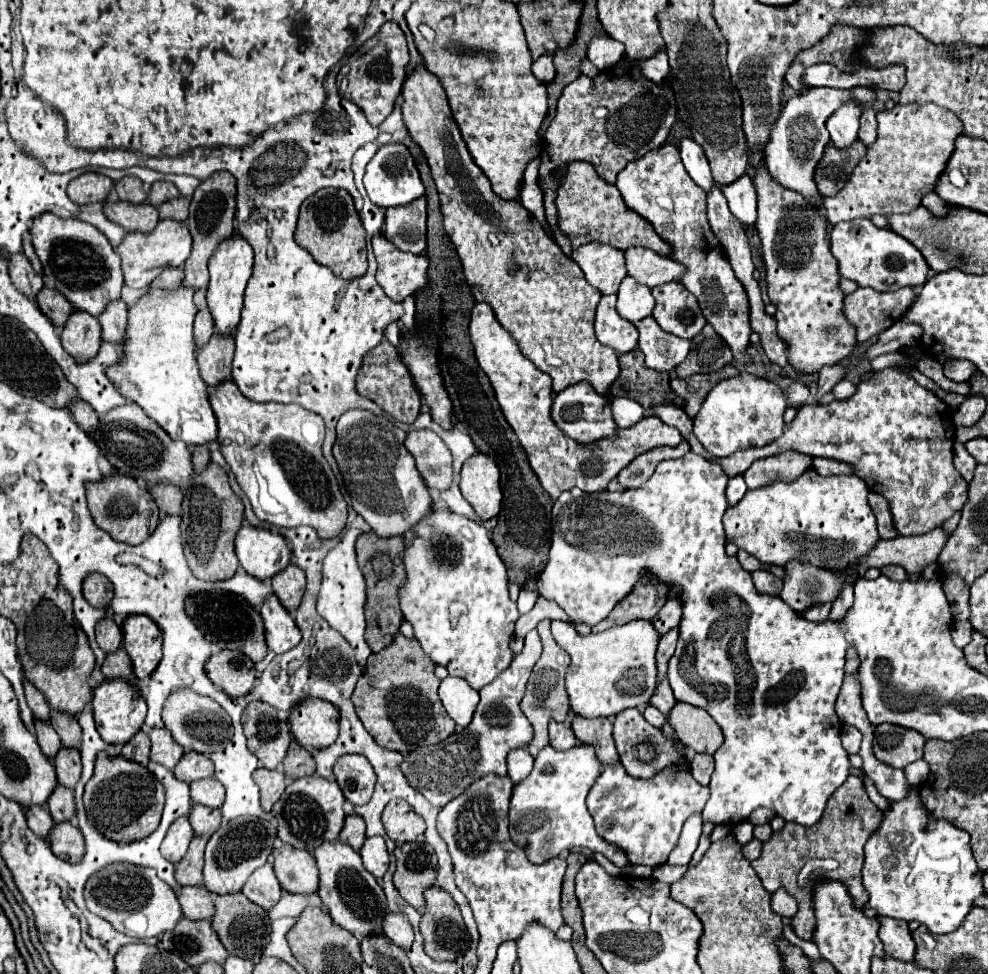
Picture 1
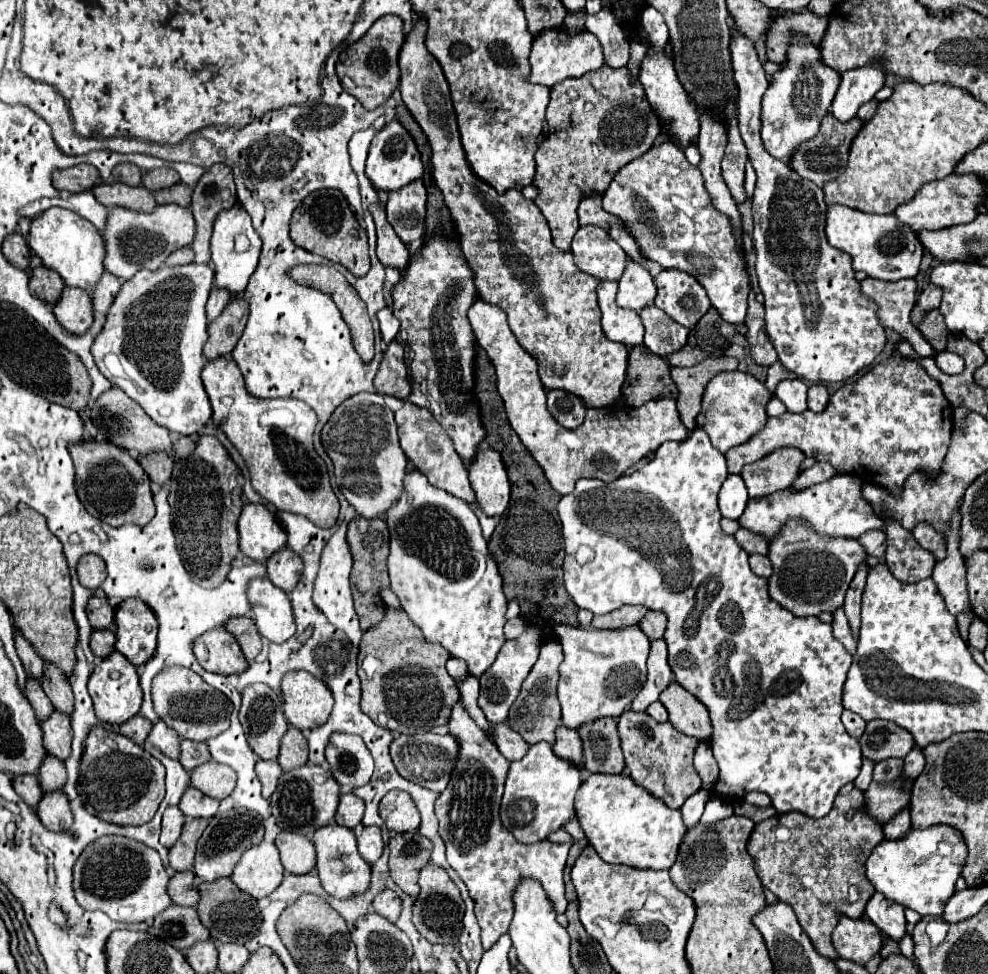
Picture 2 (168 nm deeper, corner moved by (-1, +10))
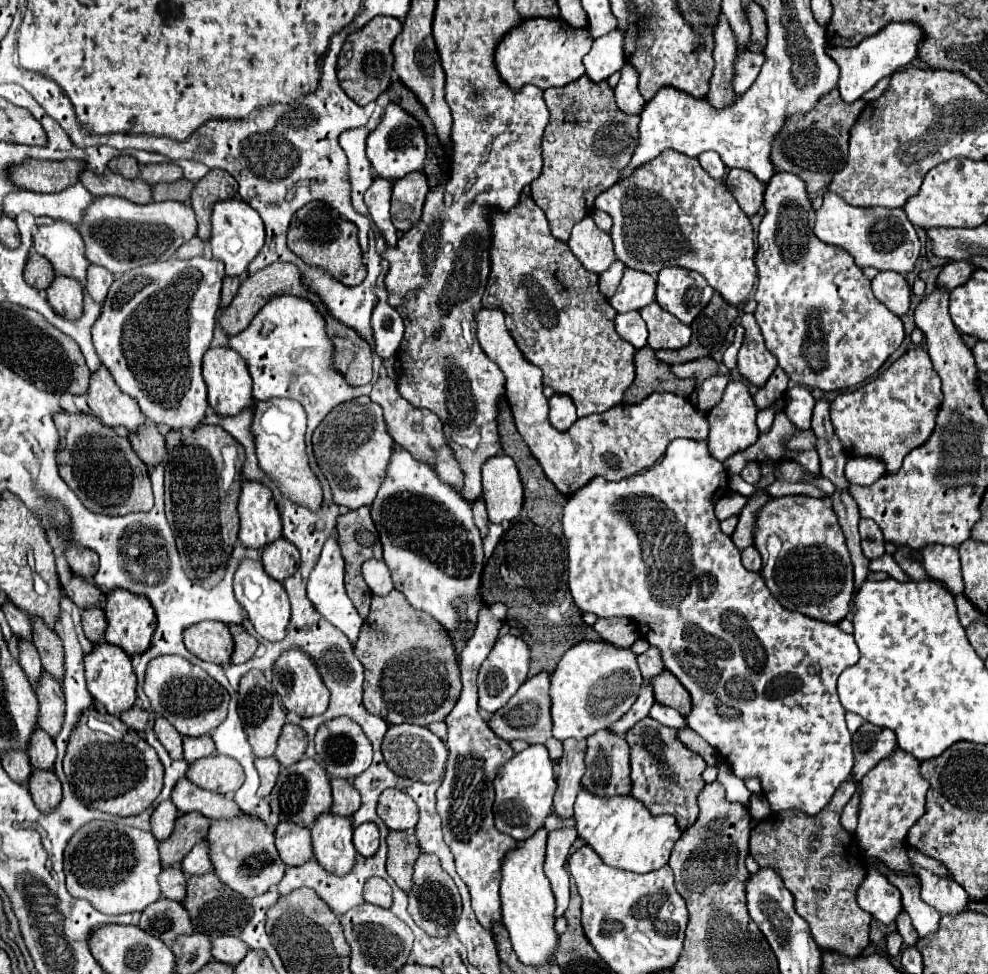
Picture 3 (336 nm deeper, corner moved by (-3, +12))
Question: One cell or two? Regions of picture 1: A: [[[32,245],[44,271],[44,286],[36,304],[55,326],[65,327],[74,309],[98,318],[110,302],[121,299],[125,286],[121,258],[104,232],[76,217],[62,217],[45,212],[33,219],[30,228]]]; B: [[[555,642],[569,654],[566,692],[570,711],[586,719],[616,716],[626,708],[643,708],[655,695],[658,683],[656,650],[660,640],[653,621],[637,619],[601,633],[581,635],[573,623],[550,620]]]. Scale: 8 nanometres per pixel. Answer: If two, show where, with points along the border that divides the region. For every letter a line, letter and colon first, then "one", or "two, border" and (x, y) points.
A: two, border (46, 285), (56, 289), (74, 308)
B: one

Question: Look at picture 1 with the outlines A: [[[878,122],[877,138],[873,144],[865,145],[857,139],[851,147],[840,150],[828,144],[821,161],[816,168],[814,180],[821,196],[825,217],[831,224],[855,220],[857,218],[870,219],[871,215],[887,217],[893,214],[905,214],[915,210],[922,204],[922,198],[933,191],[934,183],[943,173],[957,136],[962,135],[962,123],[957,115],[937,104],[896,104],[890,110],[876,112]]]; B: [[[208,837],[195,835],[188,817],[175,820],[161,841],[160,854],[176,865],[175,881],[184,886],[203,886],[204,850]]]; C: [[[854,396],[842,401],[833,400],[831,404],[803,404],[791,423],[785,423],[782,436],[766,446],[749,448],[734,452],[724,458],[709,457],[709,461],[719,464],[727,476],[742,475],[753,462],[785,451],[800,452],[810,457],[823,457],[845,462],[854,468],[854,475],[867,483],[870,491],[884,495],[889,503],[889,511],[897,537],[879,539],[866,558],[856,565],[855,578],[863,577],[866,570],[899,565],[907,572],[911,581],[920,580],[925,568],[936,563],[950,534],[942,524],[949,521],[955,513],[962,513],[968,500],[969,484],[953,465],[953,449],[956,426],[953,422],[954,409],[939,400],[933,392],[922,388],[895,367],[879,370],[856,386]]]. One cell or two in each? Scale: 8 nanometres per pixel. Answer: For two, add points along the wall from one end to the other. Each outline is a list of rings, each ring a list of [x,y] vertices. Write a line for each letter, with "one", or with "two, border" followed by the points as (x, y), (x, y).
A: two, border (867, 147), (865, 154), (856, 164), (841, 189), (835, 195), (824, 197)
B: two, border (195, 835), (189, 841), (187, 851), (176, 865)
C: two, border (941, 526), (937, 525), (931, 530), (916, 535), (897, 535)

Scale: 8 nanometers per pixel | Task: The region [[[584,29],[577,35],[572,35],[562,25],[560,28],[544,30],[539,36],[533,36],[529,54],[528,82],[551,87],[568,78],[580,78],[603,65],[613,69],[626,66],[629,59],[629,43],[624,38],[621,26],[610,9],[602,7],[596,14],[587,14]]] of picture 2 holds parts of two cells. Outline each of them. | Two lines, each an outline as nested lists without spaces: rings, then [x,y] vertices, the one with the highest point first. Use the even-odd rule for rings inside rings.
[[[602,7],[596,14],[587,14],[584,29],[600,40],[605,65],[613,69],[626,66],[629,59],[629,43],[610,9]]]
[[[562,25],[560,28],[544,30],[539,36],[533,36],[529,54],[530,75],[528,82],[551,87],[568,78],[580,78],[587,72],[593,72],[605,65],[600,40],[587,30],[572,35]]]

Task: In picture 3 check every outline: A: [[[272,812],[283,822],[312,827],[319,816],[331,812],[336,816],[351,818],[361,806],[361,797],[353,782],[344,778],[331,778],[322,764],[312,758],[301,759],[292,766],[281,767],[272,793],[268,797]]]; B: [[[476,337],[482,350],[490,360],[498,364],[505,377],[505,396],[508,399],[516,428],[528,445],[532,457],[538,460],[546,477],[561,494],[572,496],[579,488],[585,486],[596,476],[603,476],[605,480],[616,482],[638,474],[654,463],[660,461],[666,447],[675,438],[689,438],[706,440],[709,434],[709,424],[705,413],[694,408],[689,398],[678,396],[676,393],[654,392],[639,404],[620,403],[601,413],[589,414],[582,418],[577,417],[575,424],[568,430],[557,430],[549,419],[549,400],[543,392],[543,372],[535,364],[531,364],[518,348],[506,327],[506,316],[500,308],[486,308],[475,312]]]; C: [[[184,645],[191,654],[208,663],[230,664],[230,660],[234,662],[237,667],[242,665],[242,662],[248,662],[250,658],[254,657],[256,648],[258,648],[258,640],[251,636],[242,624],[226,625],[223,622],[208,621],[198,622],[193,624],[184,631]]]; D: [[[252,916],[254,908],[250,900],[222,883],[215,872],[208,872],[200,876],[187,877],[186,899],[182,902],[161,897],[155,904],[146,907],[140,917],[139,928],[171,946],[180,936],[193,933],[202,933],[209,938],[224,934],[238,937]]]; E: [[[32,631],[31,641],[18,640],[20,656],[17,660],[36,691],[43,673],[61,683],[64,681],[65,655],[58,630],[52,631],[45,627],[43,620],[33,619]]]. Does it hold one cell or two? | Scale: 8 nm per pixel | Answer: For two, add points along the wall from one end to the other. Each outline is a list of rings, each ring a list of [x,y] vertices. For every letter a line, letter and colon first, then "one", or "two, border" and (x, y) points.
A: two, border (331, 778), (332, 803), (330, 811)
B: one
C: two, border (229, 625), (229, 633), (233, 640), (232, 659)
D: two, border (182, 902), (183, 907), (189, 914), (195, 932)
E: two, border (31, 640), (39, 656), (44, 672)

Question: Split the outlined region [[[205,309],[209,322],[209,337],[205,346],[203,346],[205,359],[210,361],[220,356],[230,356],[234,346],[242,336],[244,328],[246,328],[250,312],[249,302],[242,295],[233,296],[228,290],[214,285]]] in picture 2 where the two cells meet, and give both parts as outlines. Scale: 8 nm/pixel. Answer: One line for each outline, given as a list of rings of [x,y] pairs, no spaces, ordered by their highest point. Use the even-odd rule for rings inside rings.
[[[214,285],[205,307],[207,321],[212,323],[214,320],[216,320],[216,318],[222,314],[224,308],[226,308],[226,305],[231,302],[232,298],[233,295],[228,290]]]
[[[242,295],[233,296],[222,314],[209,323],[209,337],[203,354],[207,361],[230,356],[242,336],[249,318],[249,302]]]

